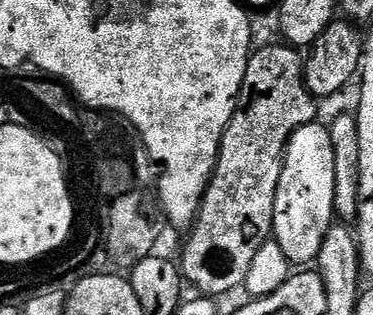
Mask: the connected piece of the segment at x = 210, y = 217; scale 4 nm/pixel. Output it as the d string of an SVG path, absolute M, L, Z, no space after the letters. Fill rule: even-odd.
M273 43L250 54L250 62L244 75L242 93L238 96L238 109L234 112L226 134L222 136L222 146L218 152L218 166L210 177L210 186L202 196L202 206L193 229L189 230L186 246L182 249L180 268L187 282L195 285L199 294L222 299L233 289L241 290L246 284L248 267L256 251L268 240L274 231L274 208L276 207L276 187L280 183L282 161L286 157L286 144L290 136L302 125L319 116L316 99L306 86L304 57L297 48L286 43Z

